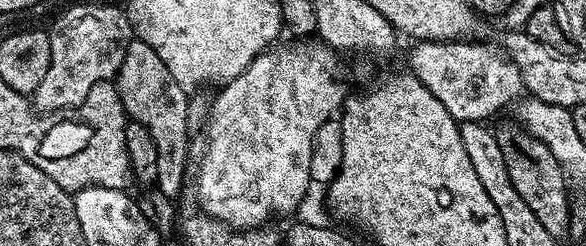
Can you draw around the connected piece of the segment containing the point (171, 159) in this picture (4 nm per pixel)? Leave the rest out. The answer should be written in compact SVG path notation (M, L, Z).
M140 40L129 43L121 69L117 71L115 85L121 91L126 115L132 121L143 124L155 140L155 152L159 156L156 189L176 199L185 182L185 161L189 158L191 135L187 112L190 95L171 76L171 72L167 72L163 60L155 56L153 49Z

